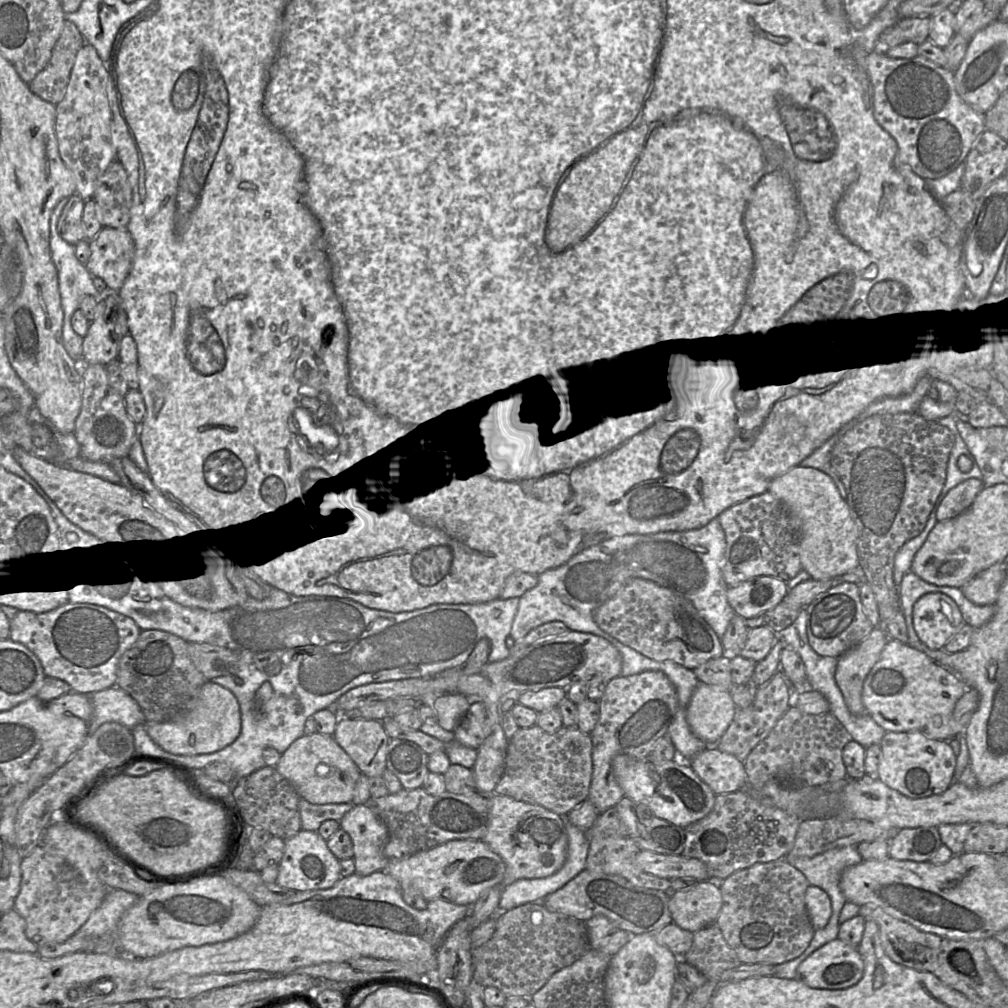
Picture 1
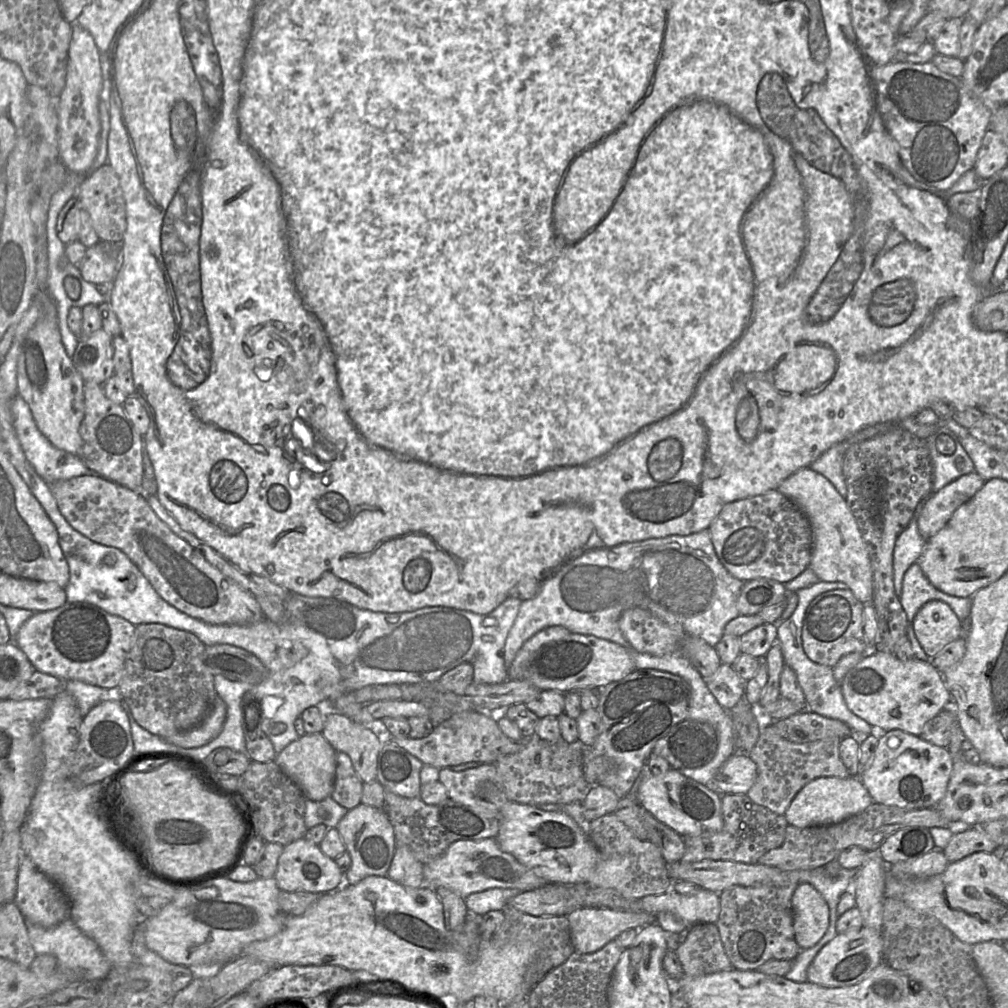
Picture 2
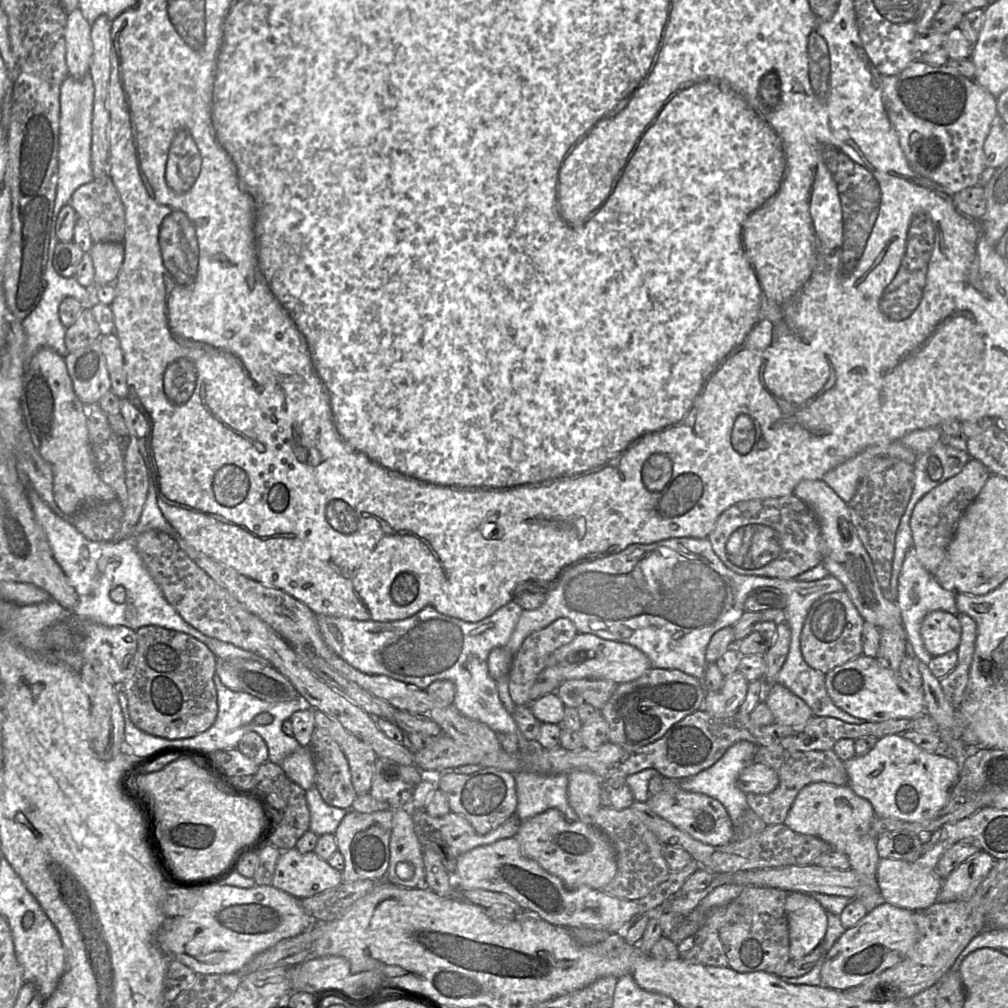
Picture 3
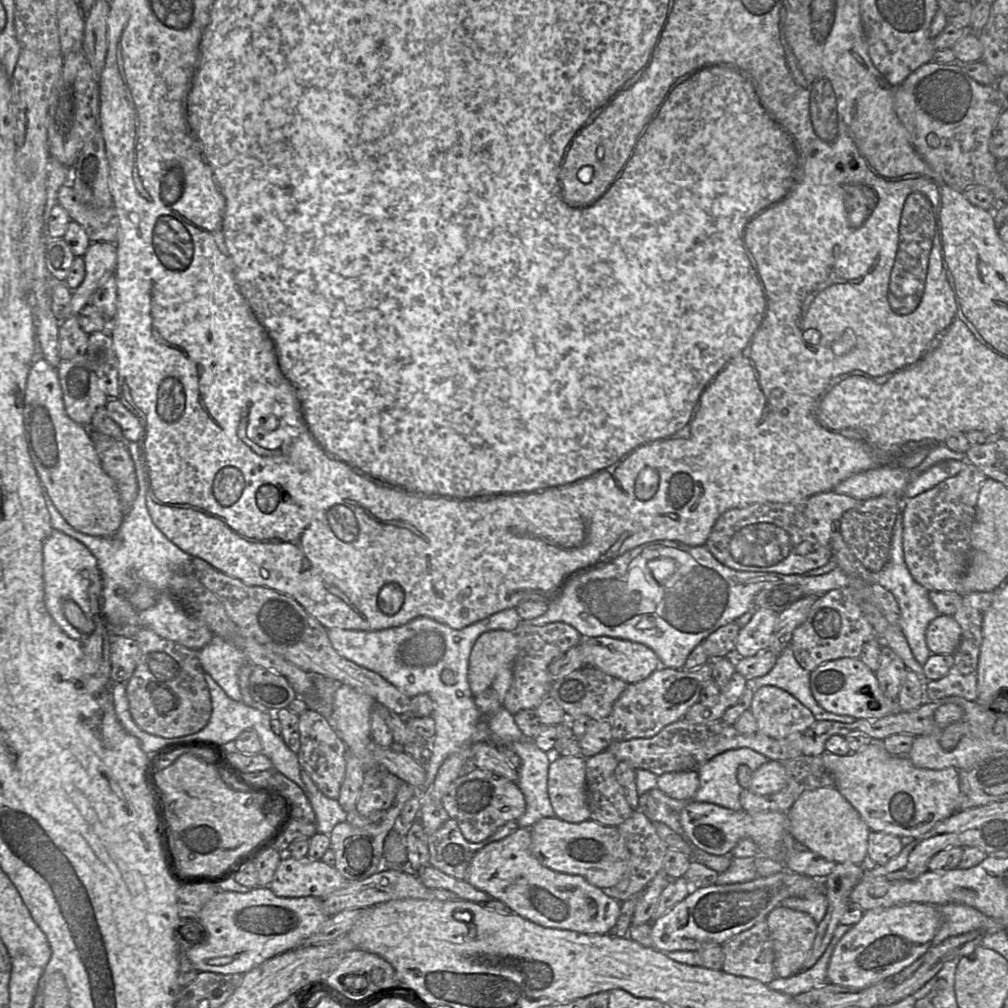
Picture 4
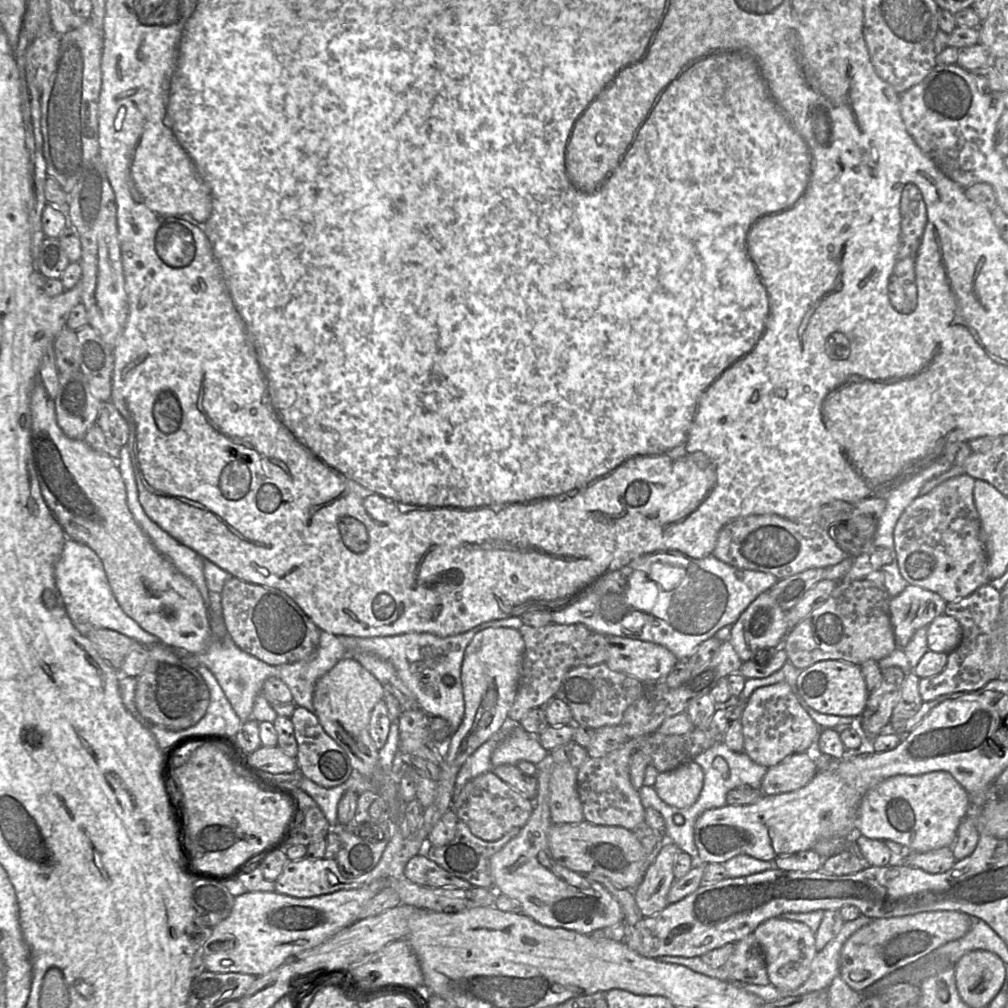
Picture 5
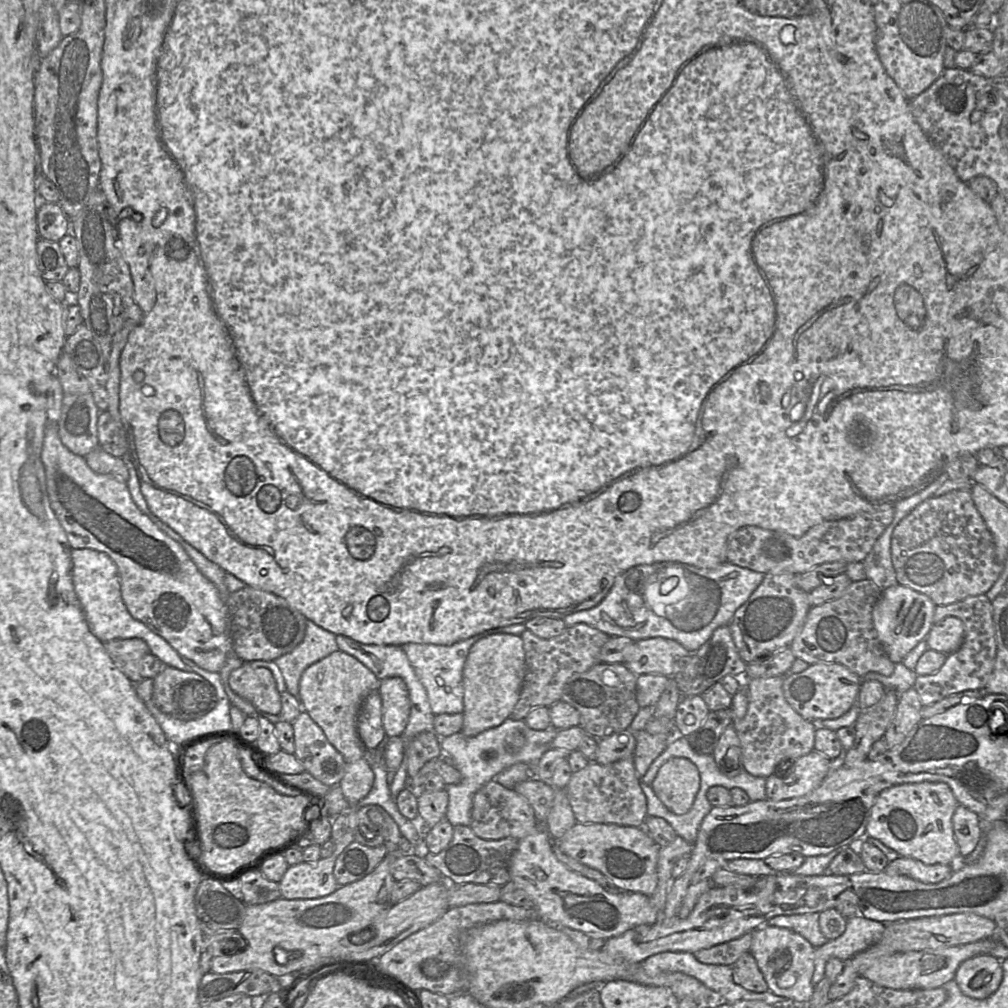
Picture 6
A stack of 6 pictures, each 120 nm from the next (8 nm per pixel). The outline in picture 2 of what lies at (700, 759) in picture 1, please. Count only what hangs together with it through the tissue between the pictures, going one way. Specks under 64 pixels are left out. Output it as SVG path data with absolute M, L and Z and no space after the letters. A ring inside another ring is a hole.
M735 752L715 776L715 789L721 795L746 795L757 778L757 766L748 755Z

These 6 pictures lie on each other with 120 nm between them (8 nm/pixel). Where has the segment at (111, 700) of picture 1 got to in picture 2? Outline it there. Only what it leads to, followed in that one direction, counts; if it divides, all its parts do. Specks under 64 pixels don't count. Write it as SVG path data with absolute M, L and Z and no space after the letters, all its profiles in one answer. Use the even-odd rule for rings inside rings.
M69 680L65 681L65 691L74 698L83 718L103 701L122 701L118 687L102 688L78 680Z

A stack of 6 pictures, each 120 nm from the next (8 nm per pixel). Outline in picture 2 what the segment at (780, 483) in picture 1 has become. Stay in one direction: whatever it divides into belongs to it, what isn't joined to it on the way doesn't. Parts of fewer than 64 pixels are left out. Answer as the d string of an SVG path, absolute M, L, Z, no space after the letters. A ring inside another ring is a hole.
M809 467L802 468L783 480L777 490L796 503L809 519L813 537L809 568L814 571L820 581L842 582L847 585L848 589L851 590L862 604L871 603L873 598L871 561L856 520L848 507L846 499L839 494L834 485L826 477L813 471Z

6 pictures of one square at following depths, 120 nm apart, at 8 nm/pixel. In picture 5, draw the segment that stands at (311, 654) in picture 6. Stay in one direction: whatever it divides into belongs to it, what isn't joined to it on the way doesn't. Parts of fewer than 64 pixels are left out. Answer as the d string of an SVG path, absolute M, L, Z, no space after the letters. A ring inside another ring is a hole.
M320 631L317 651L308 659L278 665L279 678L289 687L293 703L315 714L314 687L319 678L330 671L347 652L340 639L326 631Z

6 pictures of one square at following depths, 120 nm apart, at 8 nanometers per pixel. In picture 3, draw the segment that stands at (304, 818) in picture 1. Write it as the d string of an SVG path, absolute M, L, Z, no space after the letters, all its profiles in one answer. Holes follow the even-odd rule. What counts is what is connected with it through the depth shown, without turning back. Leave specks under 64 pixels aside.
M316 786L306 790L306 802L310 812L309 830L317 835L335 834L338 825L349 810L327 804Z

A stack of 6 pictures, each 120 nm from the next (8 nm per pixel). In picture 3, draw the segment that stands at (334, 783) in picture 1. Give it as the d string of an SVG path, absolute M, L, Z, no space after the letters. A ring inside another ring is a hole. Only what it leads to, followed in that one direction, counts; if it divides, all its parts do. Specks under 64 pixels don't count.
M301 746L286 756L280 767L293 782L305 791L315 786L314 757L308 746Z

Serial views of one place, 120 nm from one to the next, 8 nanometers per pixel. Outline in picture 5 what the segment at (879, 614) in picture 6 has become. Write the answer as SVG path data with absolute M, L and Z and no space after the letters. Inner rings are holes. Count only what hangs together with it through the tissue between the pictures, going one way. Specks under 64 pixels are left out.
M910 584L899 595L892 597L889 608L897 646L903 649L916 630L927 627L937 616L944 614L946 605L939 594Z

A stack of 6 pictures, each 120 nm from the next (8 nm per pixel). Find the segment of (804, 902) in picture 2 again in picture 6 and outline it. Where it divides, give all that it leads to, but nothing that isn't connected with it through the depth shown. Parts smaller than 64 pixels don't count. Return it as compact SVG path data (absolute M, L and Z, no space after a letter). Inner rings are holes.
M763 925L753 931L750 948L768 988L792 1004L806 1005L814 992L814 947L800 934L787 928Z

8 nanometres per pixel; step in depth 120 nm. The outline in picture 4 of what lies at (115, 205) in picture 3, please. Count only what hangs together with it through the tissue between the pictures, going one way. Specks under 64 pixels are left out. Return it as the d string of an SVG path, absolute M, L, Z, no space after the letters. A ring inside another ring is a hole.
M63 185L58 190L57 201L67 211L70 220L76 221L84 228L91 243L116 243L119 218L114 206L88 207L71 185Z

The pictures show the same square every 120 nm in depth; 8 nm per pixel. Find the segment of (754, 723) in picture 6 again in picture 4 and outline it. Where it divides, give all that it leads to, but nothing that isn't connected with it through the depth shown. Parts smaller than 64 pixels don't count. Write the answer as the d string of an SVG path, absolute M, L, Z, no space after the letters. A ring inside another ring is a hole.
M775 686L758 688L749 710L756 719L757 732L776 739L803 732L816 722L808 708Z

